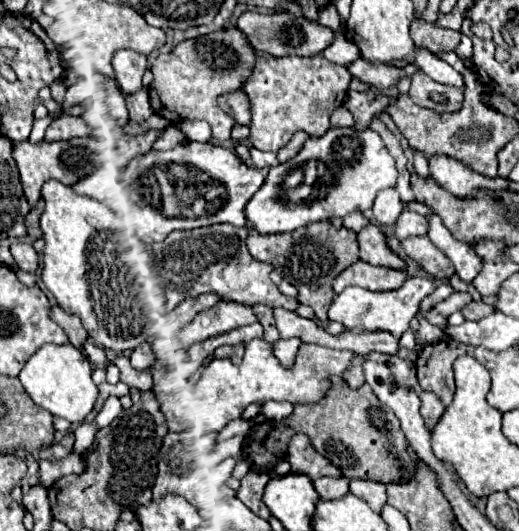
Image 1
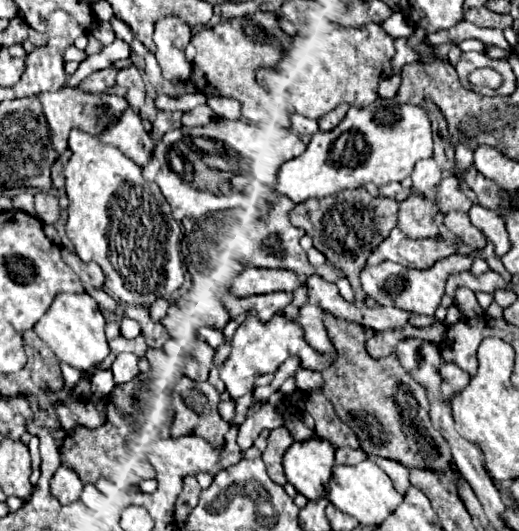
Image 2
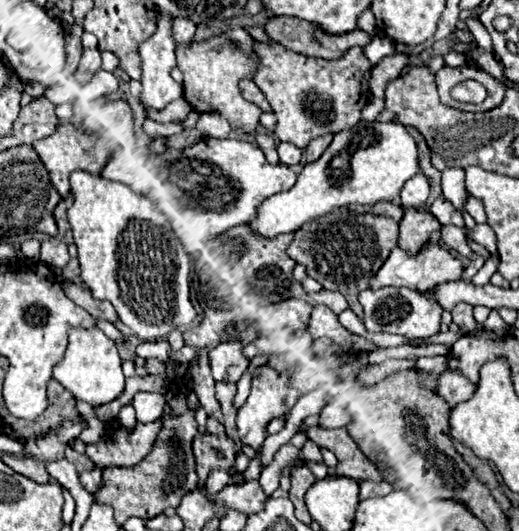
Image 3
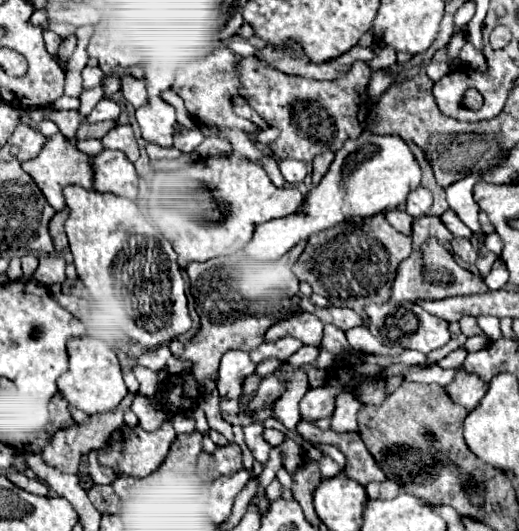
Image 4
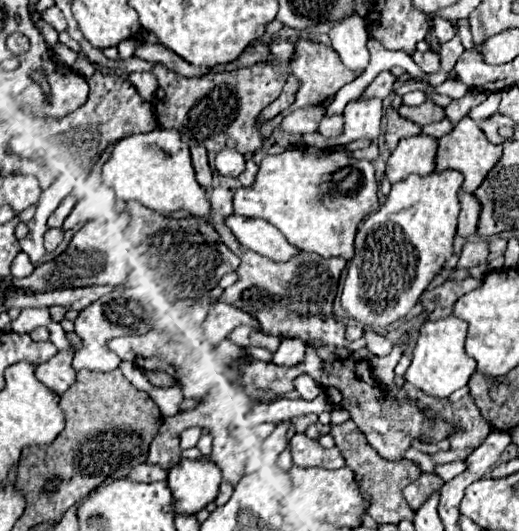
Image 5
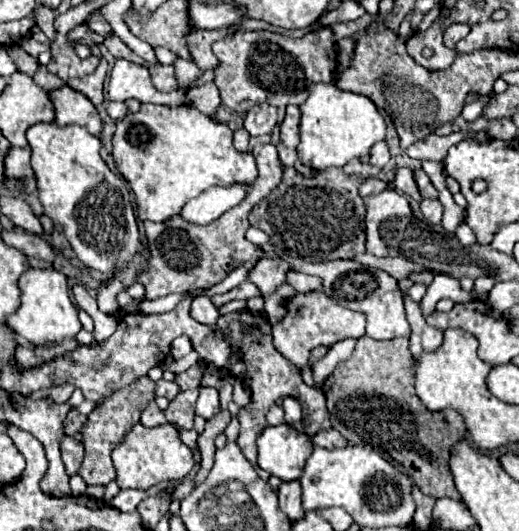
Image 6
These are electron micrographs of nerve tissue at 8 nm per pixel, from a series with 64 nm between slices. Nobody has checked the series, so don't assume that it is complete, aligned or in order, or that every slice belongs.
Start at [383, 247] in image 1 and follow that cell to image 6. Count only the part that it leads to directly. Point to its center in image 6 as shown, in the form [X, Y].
[404, 183]

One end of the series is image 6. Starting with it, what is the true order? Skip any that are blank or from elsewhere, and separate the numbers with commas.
6, 5, 4, 3, 2, 1

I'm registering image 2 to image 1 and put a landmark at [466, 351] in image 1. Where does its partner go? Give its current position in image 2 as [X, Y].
[496, 331]

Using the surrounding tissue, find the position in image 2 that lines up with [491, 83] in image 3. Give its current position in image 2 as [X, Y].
[509, 71]

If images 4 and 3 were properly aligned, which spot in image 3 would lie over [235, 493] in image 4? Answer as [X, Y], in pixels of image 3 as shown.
[226, 485]

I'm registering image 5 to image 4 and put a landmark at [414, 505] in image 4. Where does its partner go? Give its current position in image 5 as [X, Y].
[114, 493]

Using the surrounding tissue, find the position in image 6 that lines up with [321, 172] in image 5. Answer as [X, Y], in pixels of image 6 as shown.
[170, 129]

